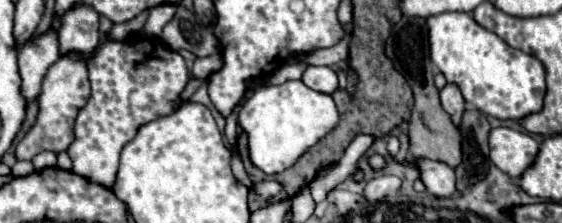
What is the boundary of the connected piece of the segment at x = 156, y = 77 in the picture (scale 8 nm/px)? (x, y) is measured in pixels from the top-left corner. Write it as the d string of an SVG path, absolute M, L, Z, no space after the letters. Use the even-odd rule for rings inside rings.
M100 16L100 46L88 62L90 98L76 118L76 140L68 148L74 164L72 172L96 184L112 186L118 170L120 152L130 142L136 130L164 114L172 114L180 102L180 92L188 82L184 58L168 48L160 38L154 40L112 40L112 22ZM146 52L164 52L164 58L148 56Z

